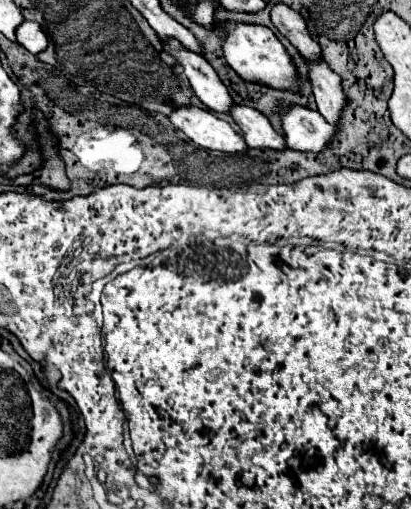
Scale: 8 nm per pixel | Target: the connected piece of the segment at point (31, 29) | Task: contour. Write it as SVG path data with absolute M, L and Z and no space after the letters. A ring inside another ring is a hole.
M25 21L23 27L17 29L17 39L33 55L39 55L47 49L47 35L35 21Z

